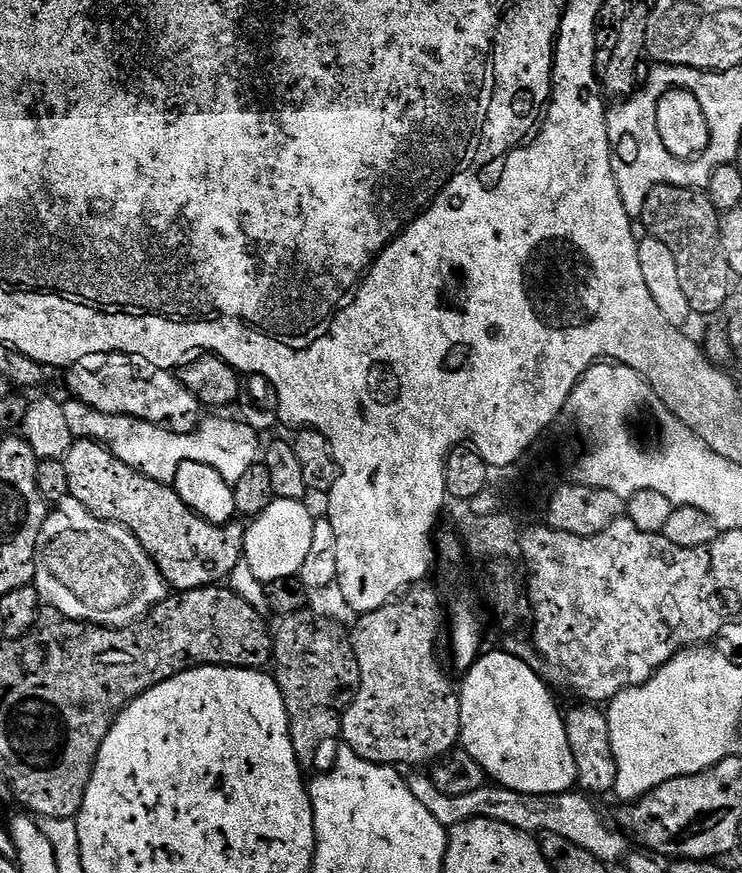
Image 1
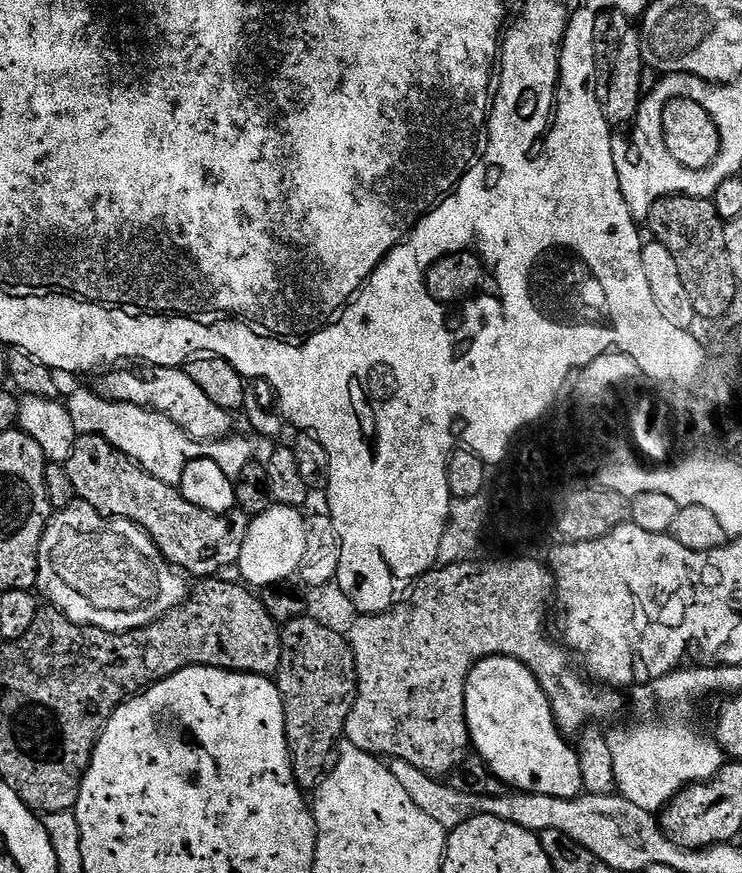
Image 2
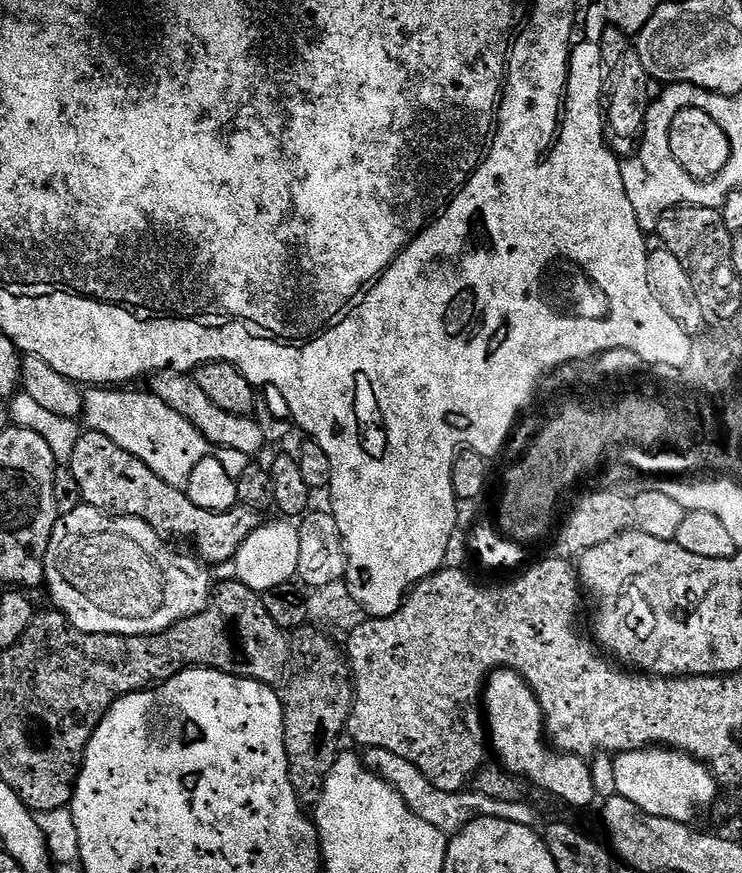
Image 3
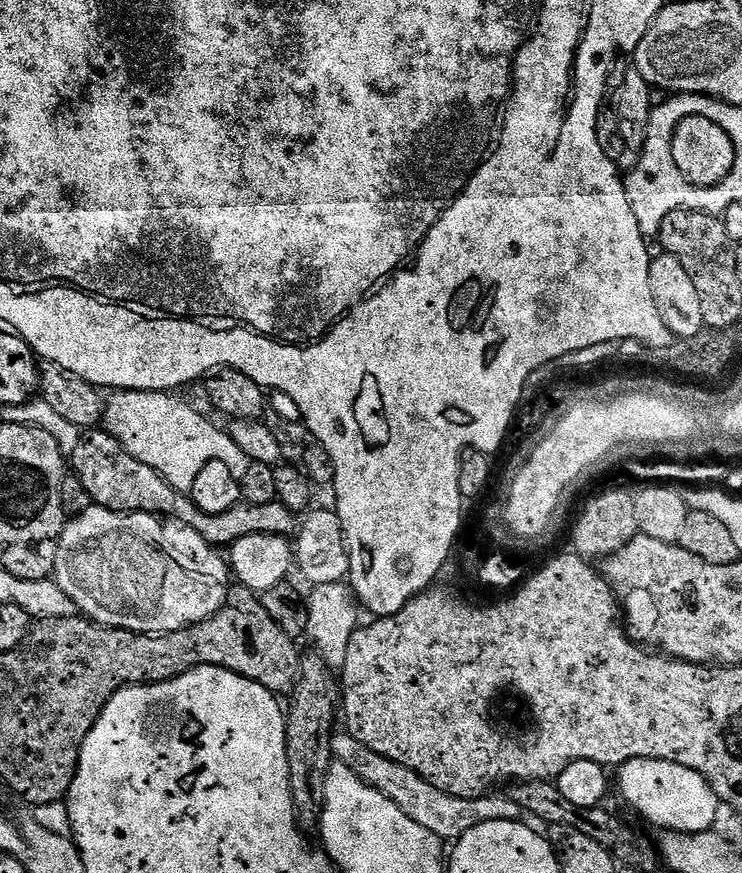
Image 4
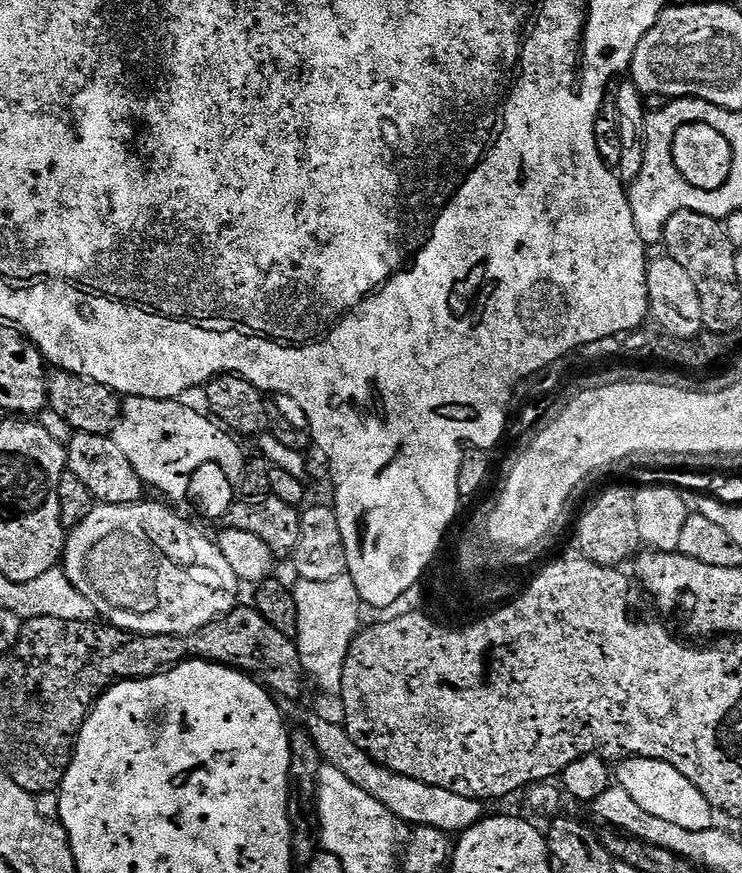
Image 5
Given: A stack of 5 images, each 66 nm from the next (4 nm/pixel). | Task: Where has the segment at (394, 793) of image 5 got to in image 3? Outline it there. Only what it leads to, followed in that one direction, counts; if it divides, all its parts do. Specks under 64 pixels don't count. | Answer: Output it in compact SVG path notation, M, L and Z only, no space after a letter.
M365 748L362 752L362 761L365 768L388 783L405 800L410 811L418 818L422 818L423 822L430 822L430 826L442 830L445 834L455 834L462 831L478 816L502 818L506 822L518 822L518 826L526 826L527 828L531 828L537 823L535 821L536 812L532 809L531 803L497 802L494 798L486 798L486 794L471 790L459 792L438 790L438 786L434 786L424 777L422 770L418 770L413 764L406 762L406 758L398 758L398 754L390 754L390 750Z

